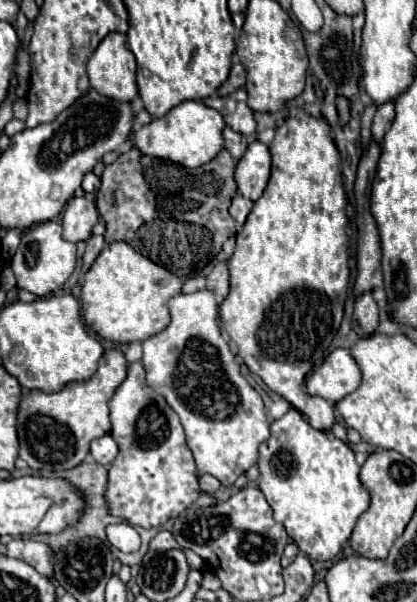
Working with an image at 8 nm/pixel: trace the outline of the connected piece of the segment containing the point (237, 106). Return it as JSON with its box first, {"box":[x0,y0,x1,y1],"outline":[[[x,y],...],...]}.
{"box":[203,88,255,136],"outline":[[[243,88],[227,96],[209,96],[203,100],[203,104],[215,108],[223,116],[227,126],[231,126],[235,132],[243,136],[255,134],[253,110],[247,106],[247,92]]]}

